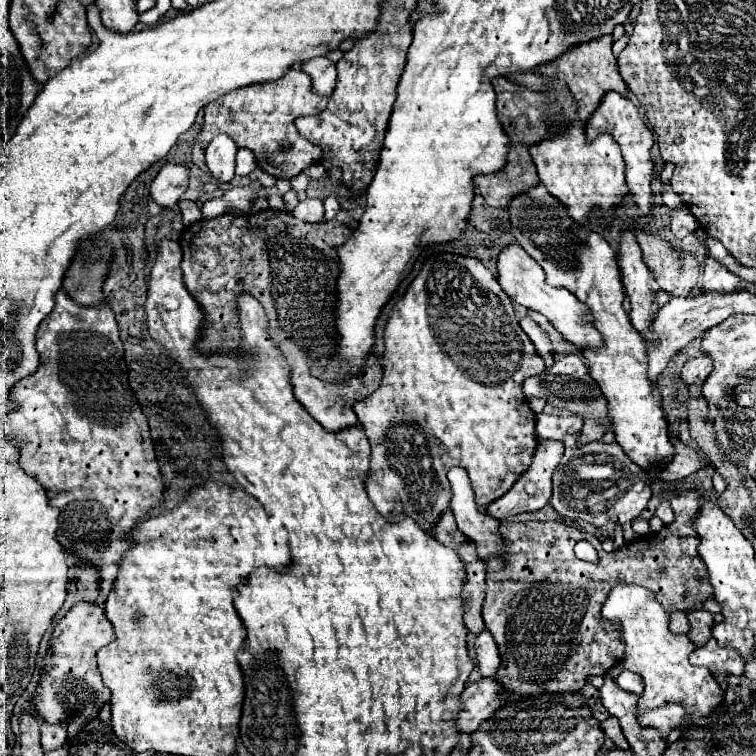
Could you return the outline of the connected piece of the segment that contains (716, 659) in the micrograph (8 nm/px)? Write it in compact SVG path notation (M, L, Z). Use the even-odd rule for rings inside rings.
M714 637L700 649L694 651L694 665L704 665L710 673L720 679L720 685L726 689L728 675L744 675L746 661L740 659L740 653L730 647L720 647Z

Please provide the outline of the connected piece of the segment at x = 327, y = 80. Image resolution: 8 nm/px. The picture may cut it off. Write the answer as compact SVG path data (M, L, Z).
M314 57L300 67L312 79L312 89L320 95L330 95L336 83L336 65L328 57Z

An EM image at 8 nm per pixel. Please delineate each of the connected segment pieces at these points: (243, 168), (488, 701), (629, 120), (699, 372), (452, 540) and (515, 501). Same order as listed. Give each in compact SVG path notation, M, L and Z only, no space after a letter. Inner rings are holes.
M238 149L236 155L236 175L248 175L256 169L256 157L248 149Z
M480 679L464 689L460 695L462 707L456 715L458 733L474 733L478 725L496 711L498 703L504 701L504 691L498 687L492 679Z
M606 91L602 95L600 105L596 107L596 111L592 113L592 117L586 123L588 137L596 137L596 133L604 133L604 131L612 133L612 137L620 145L622 157L626 161L626 181L628 181L630 191L634 193L634 203L640 207L642 215L648 215L650 213L650 205L652 205L650 179L652 179L652 167L654 167L652 161L650 161L650 147L654 143L652 129L642 119L640 107L628 95L620 95L616 91Z
M698 353L684 363L680 377L686 385L696 385L696 383L704 383L710 371L712 371L712 359L704 353Z
M446 509L446 511L438 517L438 523L432 527L432 535L434 535L440 543L444 543L444 545L448 545L448 547L454 547L454 549L458 549L458 545L466 539L464 533L460 533L460 529L456 527L456 521L454 521L450 509Z
M540 440L538 447L536 447L536 453L534 453L534 459L532 459L532 465L518 477L518 481L512 485L512 489L506 495L502 495L500 499L496 499L496 501L492 501L488 505L488 513L494 519L506 519L506 517L516 515L516 513L542 509L550 501L550 495L552 495L552 473L554 473L558 463L560 463L562 455L564 455L564 443L555 440Z

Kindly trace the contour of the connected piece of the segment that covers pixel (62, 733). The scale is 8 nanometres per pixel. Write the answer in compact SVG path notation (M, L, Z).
M42 721L40 723L40 743L42 743L42 749L58 749L64 745L68 733L66 733L66 721L60 721L60 723L46 723Z

